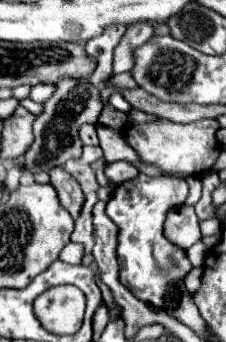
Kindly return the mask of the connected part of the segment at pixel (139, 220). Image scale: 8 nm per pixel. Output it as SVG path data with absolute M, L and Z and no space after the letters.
M138 174L116 186L106 212L118 226L118 262L120 262L120 282L142 302L156 308L166 308L166 296L174 284L178 284L190 270L192 264L184 250L170 244L162 236L162 224L166 210L182 206L188 196L186 180L174 180L166 176L146 176Z

